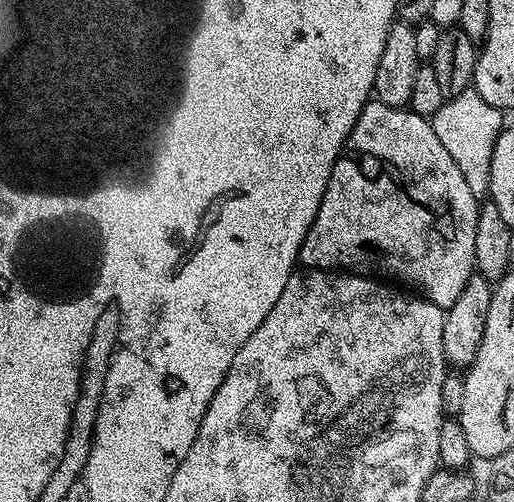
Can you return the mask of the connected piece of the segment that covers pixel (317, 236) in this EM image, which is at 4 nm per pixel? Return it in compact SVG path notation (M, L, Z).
M373 98L359 114L357 125L346 138L345 147L331 170L319 214L315 214L315 222L311 222L311 230L307 230L299 260L306 269L378 268L402 280L397 282L406 289L447 310L455 306L459 294L463 294L475 274L478 207L478 196L467 186L467 178L463 178L463 170L455 166L455 158L451 158L443 142L439 142L432 123L408 107L387 106Z

